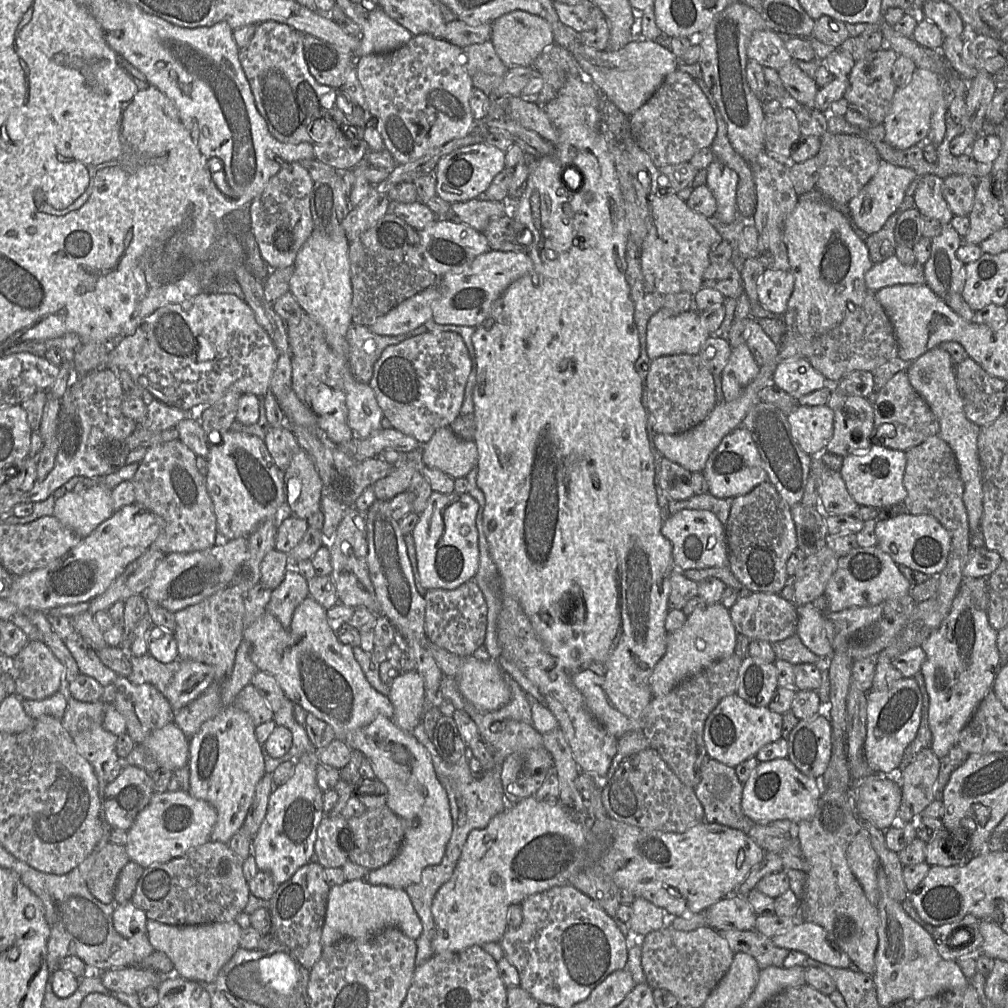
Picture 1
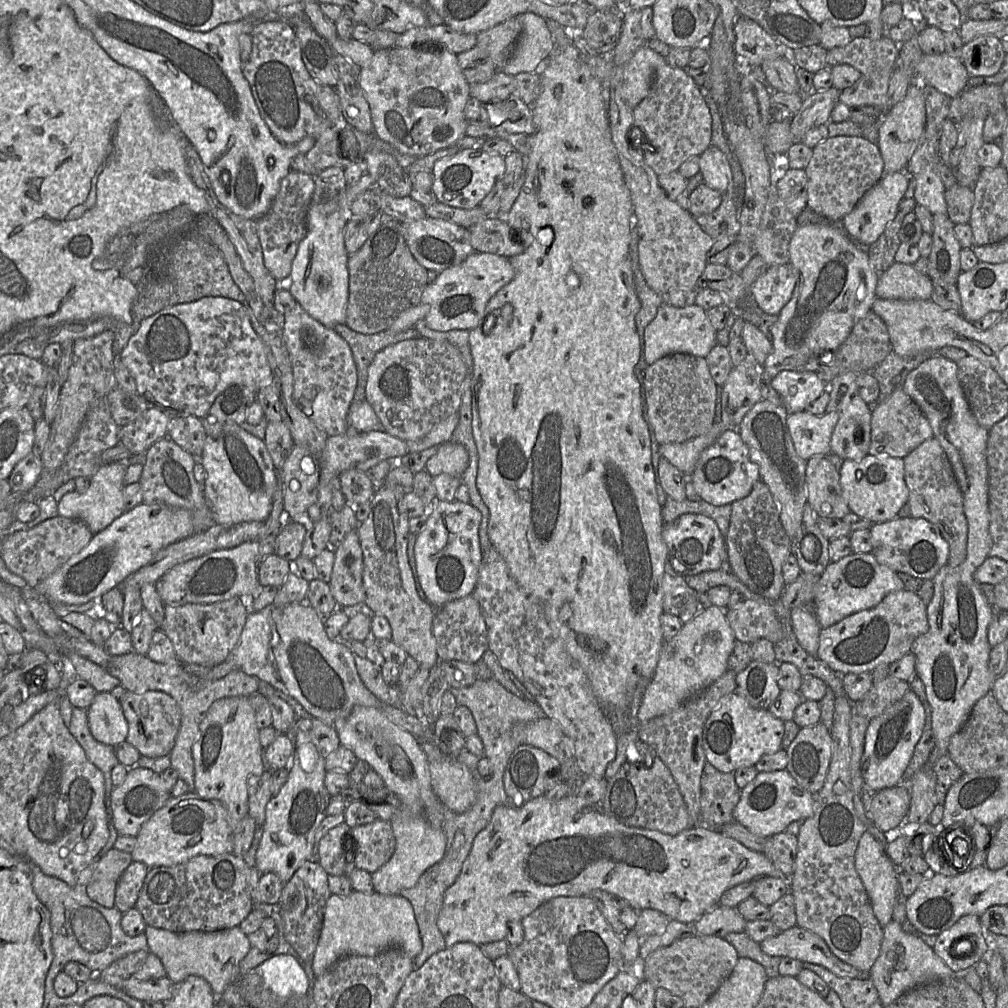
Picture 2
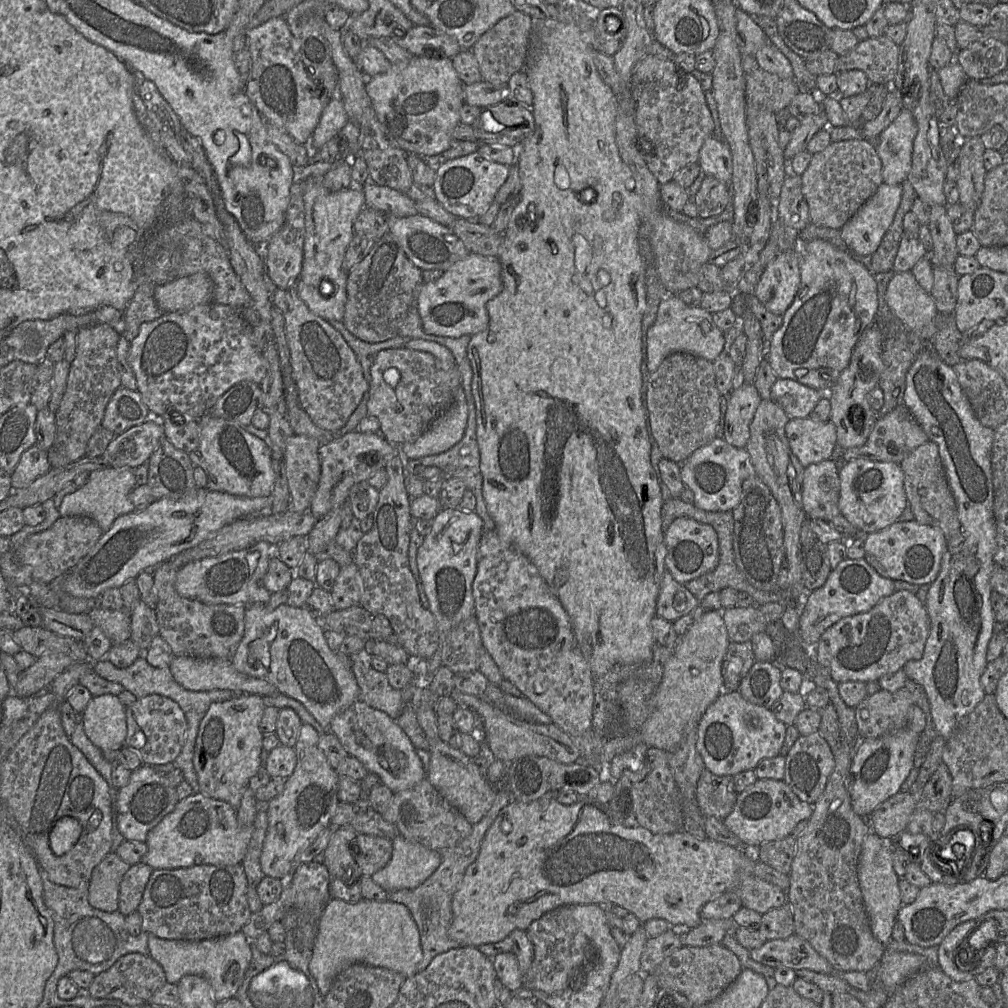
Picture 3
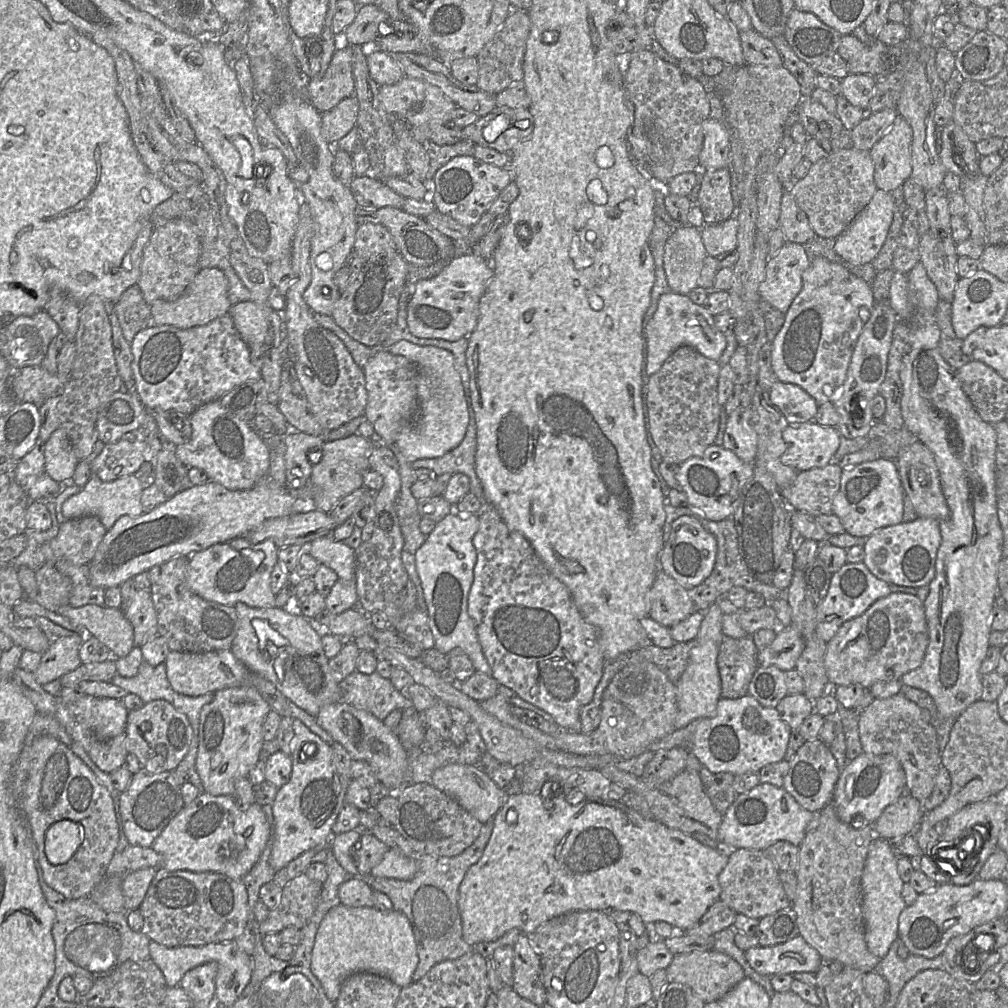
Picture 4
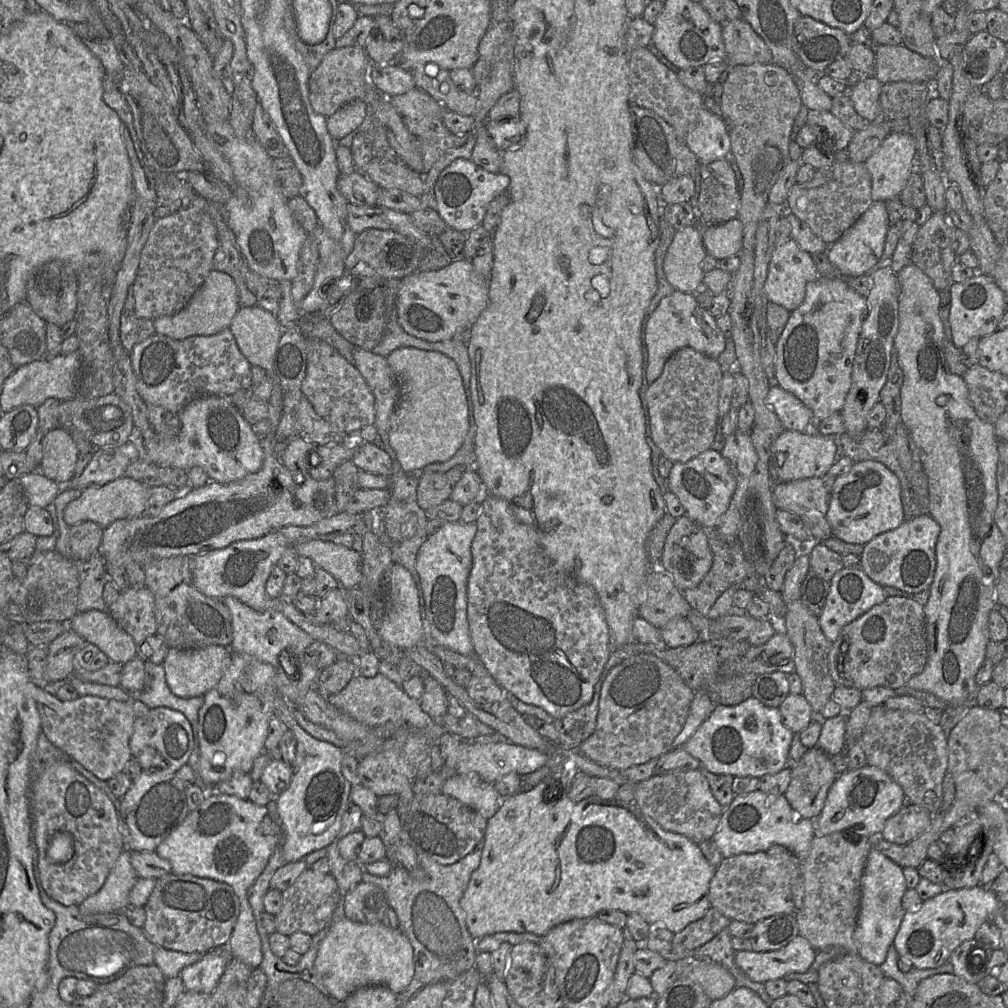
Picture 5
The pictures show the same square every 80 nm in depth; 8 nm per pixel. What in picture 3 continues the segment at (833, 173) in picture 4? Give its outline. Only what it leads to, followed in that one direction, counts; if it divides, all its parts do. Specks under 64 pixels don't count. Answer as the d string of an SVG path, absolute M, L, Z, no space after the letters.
M862 138L830 142L823 151L812 155L801 179L811 223L840 230L883 183L875 141Z

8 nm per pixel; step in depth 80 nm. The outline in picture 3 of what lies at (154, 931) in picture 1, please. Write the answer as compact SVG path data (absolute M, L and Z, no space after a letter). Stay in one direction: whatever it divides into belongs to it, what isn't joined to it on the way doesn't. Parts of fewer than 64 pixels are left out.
M242 931L232 935L200 941L163 939L148 933L149 955L163 968L166 981L170 984L177 984L185 975L203 976L209 981L216 1002L222 1002L235 997L239 987L244 982L245 974L251 962L252 945L253 940L249 940Z

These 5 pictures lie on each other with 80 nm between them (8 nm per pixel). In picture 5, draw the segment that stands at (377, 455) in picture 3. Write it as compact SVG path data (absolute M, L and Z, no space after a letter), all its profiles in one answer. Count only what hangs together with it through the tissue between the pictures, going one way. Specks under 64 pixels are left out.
M348 441L341 444L316 445L311 450L315 450L321 456L321 461L318 465L309 467L309 475L315 480L333 478L333 473L340 464L352 460L357 447L357 444Z

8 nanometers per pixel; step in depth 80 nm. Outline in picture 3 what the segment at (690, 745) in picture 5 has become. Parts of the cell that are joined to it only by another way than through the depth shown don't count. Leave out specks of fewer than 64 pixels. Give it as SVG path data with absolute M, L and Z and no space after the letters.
M738 691L721 693L698 723L696 747L703 758L705 767L711 773L717 776L734 776L747 770L754 770L766 758L780 755L786 729L787 725L778 720L771 709L749 702Z

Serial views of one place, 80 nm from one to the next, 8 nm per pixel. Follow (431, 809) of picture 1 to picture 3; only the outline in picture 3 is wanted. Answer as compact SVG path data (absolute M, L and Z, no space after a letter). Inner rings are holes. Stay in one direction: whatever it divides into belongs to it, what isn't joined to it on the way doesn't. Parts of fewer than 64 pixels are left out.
M357 701L336 715L328 730L339 739L348 755L357 758L369 773L377 775L380 782L393 793L409 789L426 779L422 753L414 748L397 721L386 713ZM401 835L393 840L389 862L371 875L372 880L387 893L413 889L430 876L441 862L441 854Z

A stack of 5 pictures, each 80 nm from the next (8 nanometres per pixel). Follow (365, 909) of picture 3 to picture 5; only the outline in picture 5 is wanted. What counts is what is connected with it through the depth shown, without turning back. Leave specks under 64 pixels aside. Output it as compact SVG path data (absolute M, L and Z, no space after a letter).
M346 917L335 923L321 941L314 969L327 990L338 1000L344 1001L351 993L362 986L384 985L393 993L400 994L407 988L414 974L413 947L407 936L399 929L384 924L366 924Z

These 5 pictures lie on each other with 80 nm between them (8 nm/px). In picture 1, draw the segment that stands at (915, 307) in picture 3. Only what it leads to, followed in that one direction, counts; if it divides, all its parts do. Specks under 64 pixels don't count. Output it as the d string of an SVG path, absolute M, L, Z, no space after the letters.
M894 254L883 262L872 265L865 273L865 285L871 292L897 284L921 285L925 283L923 270L923 266L917 263L901 263Z

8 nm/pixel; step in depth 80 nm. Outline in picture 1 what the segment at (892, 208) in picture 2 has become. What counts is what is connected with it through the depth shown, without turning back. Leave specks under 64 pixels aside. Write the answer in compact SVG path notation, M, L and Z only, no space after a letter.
M882 160L869 182L860 192L849 201L848 205L839 205L837 208L852 220L857 228L867 234L873 234L881 229L886 220L892 215L903 201L905 192L911 182L920 178L915 171L909 168L893 165Z

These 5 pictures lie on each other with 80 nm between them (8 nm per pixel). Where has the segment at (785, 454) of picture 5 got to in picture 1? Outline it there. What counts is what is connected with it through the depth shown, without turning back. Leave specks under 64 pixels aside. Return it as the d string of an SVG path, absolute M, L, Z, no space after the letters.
M827 405L800 406L788 416L792 437L811 457L822 453L833 436L834 412Z

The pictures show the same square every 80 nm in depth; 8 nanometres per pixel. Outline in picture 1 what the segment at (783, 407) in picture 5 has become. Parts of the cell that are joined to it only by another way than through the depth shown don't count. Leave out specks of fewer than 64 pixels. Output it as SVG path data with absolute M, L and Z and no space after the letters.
M799 357L780 361L773 380L777 387L796 400L830 385L830 381L815 370L808 360Z

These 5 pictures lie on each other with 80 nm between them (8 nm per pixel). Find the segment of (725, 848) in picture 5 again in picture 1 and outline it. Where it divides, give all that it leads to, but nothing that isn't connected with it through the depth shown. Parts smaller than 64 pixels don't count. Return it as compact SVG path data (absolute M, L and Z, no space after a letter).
M787 757L758 762L743 785L741 807L755 824L769 825L781 819L798 824L814 817L823 791L823 775L818 778L806 776Z

